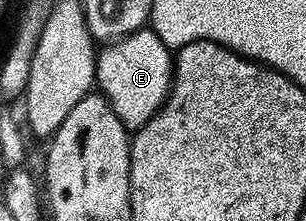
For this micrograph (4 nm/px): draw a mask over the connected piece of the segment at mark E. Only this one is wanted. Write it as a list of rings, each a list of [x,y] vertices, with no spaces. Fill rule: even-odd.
[[[149,26],[114,39],[102,48],[105,49],[96,53],[96,87],[111,106],[115,118],[119,118],[127,130],[139,129],[163,107],[169,96],[169,88],[173,85],[174,53]]]

